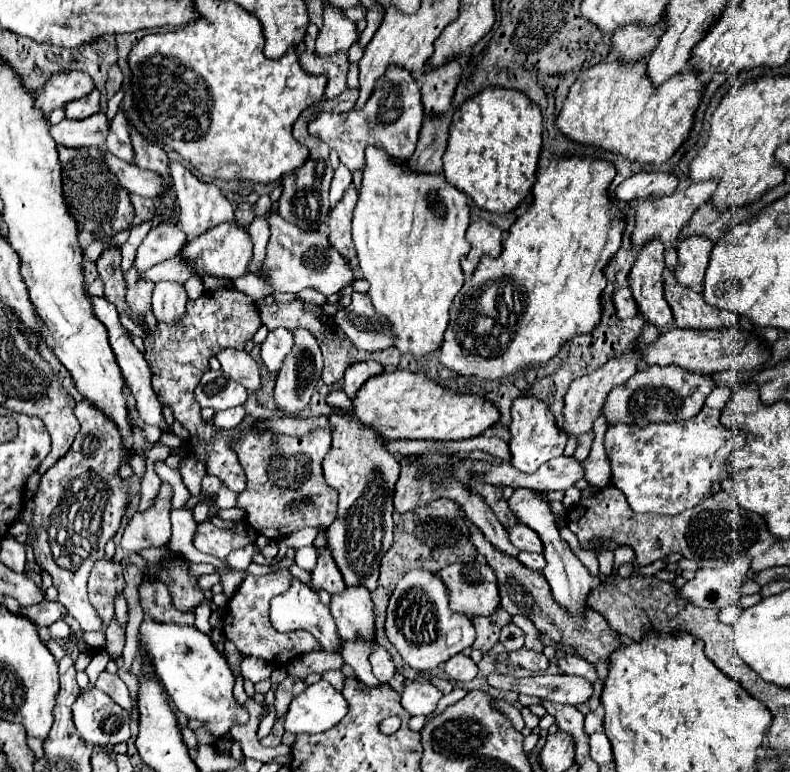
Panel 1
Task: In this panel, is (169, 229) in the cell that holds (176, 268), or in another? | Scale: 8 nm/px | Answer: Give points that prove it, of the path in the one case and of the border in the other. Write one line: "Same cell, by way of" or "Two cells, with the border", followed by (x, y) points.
Two cells, with the border (141, 274), (151, 270), (159, 263), (164, 263), (182, 254)

